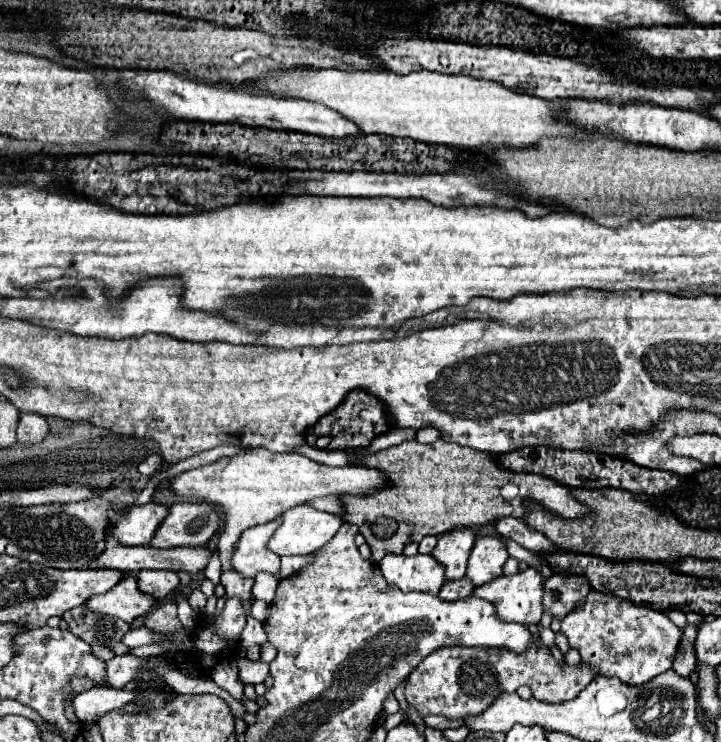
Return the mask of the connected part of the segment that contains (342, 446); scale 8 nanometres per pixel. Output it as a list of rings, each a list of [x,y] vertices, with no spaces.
[[[352,390],[344,402],[334,408],[330,414],[320,418],[314,426],[306,430],[306,442],[314,448],[328,448],[328,450],[354,450],[354,448],[366,448],[376,436],[390,430],[390,418],[382,408],[382,402],[362,390]]]

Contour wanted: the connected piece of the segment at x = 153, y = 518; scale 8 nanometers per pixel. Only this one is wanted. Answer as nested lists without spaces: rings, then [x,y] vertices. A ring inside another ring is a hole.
[[[150,502],[144,506],[132,506],[120,522],[110,526],[110,536],[124,546],[148,546],[166,516],[168,508],[164,504]]]

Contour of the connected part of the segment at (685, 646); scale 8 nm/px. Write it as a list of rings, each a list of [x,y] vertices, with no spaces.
[[[688,624],[674,660],[672,670],[676,670],[680,676],[690,676],[696,668],[696,656],[694,656],[694,640],[698,634],[698,624]]]

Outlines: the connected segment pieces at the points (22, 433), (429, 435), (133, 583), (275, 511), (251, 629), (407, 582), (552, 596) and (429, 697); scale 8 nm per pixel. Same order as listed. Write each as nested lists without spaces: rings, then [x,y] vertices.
[[[34,412],[20,414],[20,420],[18,420],[18,442],[20,444],[42,442],[44,436],[48,434],[48,430],[50,430],[50,426],[48,426],[44,416],[34,414]]]
[[[422,428],[422,430],[416,432],[416,442],[420,442],[420,444],[432,444],[438,438],[440,436],[438,436],[438,432],[434,428]]]
[[[126,576],[110,592],[90,598],[86,602],[86,606],[92,612],[114,616],[114,618],[120,618],[120,620],[132,624],[136,618],[146,616],[152,608],[156,608],[158,602],[152,596],[146,596],[144,592],[138,590],[136,576]]]
[[[254,448],[254,450],[242,450],[234,458],[220,458],[214,464],[200,466],[188,472],[178,474],[172,480],[172,492],[190,500],[206,500],[216,504],[224,516],[224,532],[218,538],[218,550],[220,550],[220,560],[222,560],[222,586],[226,588],[226,596],[238,596],[244,602],[246,614],[250,612],[248,598],[252,594],[252,578],[238,576],[230,568],[230,556],[234,554],[234,542],[238,536],[256,524],[264,524],[268,520],[274,520],[282,512],[306,504],[314,498],[324,498],[324,496],[362,496],[362,494],[372,494],[380,492],[390,486],[390,480],[376,468],[366,468],[366,466],[344,466],[344,468],[334,468],[334,466],[324,466],[318,464],[302,454],[276,454],[266,448]]]
[[[251,615],[247,616],[247,622],[244,630],[241,633],[240,644],[244,648],[250,646],[263,645],[267,642],[267,635],[263,629],[263,625]]]
[[[416,554],[416,556],[384,556],[380,560],[380,570],[386,582],[396,584],[402,592],[428,592],[438,594],[446,576],[442,572],[442,564],[436,564],[434,556],[430,554]]]
[[[558,572],[544,582],[544,610],[562,620],[590,590],[592,586],[584,576]]]
[[[532,642],[530,648],[522,654],[510,652],[506,648],[468,648],[468,646],[444,646],[426,656],[420,666],[408,676],[406,684],[406,700],[410,706],[418,710],[418,714],[424,718],[428,714],[442,714],[446,718],[466,718],[466,716],[476,716],[482,714],[494,698],[502,692],[514,692],[520,686],[530,686],[534,698],[544,700],[544,702],[566,702],[578,696],[580,690],[584,690],[590,680],[594,680],[598,672],[594,672],[588,664],[580,662],[578,666],[568,666],[566,662],[558,662],[548,646],[544,642],[538,642],[538,646]]]

